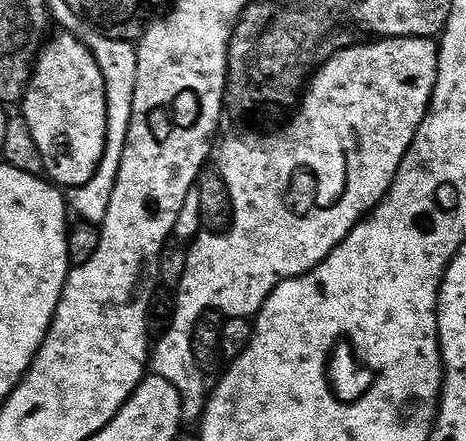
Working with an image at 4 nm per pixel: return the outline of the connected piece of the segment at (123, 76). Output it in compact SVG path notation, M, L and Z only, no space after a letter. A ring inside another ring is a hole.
M90 29L87 32L87 35L84 35L84 42L93 52L100 69L104 73L106 104L108 105L108 129L110 132L106 142L106 152L100 161L100 169L96 169L96 173L92 177L92 181L88 181L88 185L73 188L68 203L73 214L74 211L78 214L77 218L79 220L100 225L104 221L112 201L112 193L114 192L120 161L126 144L126 130L129 129L132 121L132 105L136 97L138 77L138 49L133 42L124 39L110 39L97 29Z

